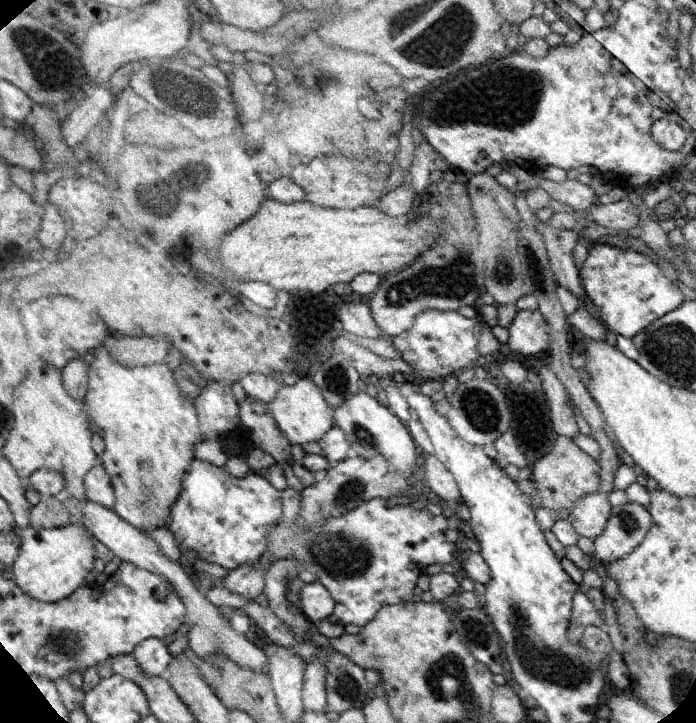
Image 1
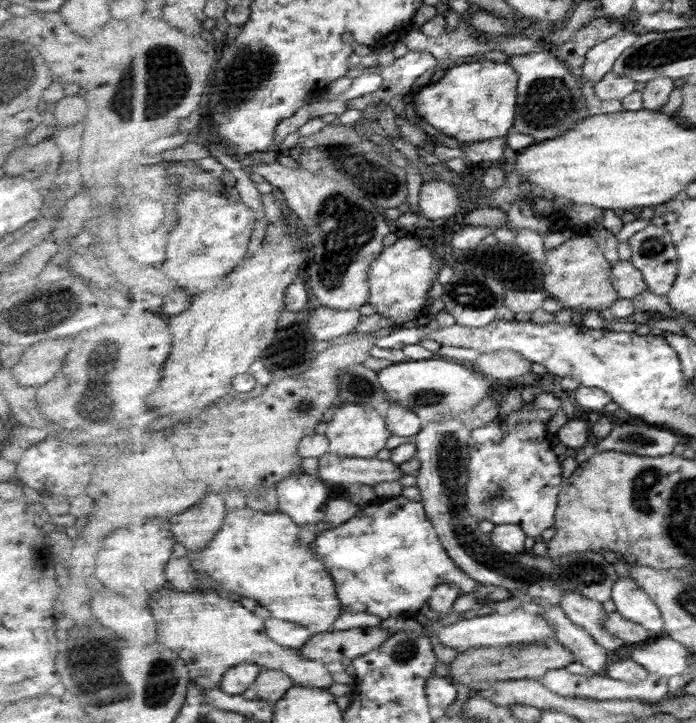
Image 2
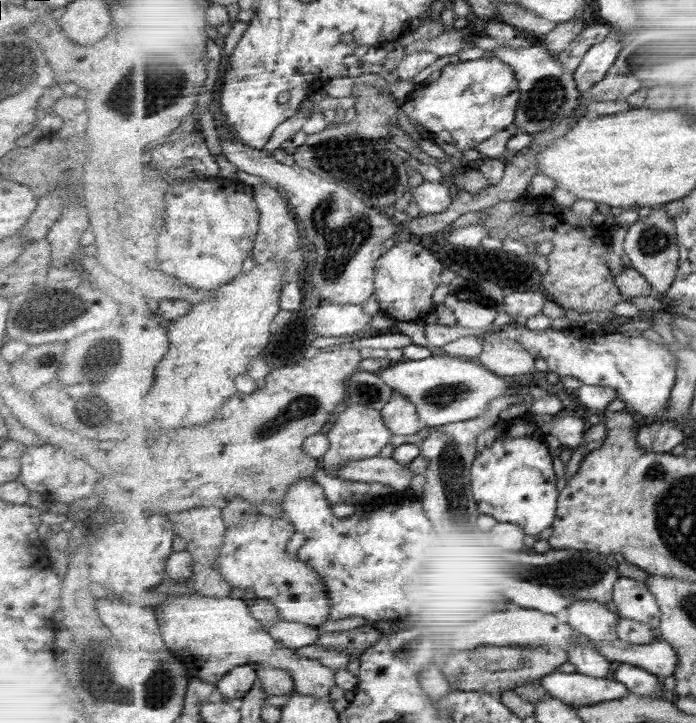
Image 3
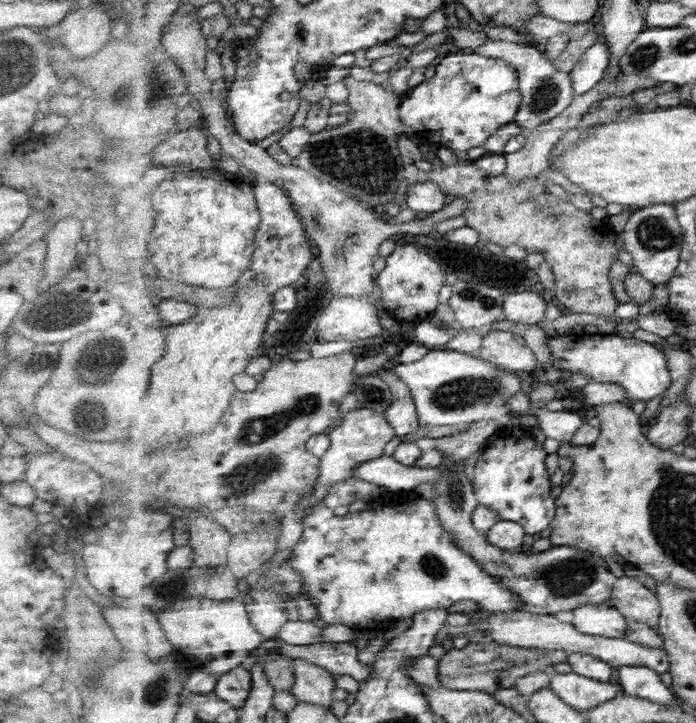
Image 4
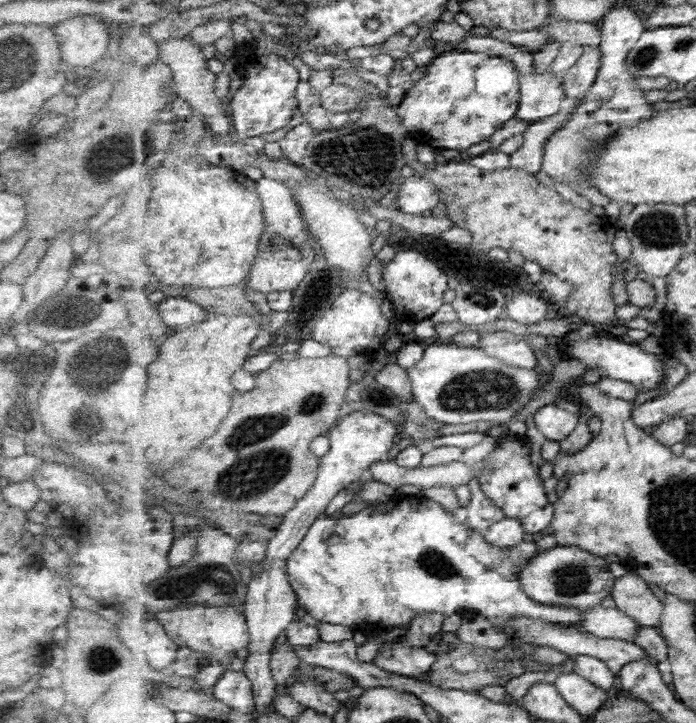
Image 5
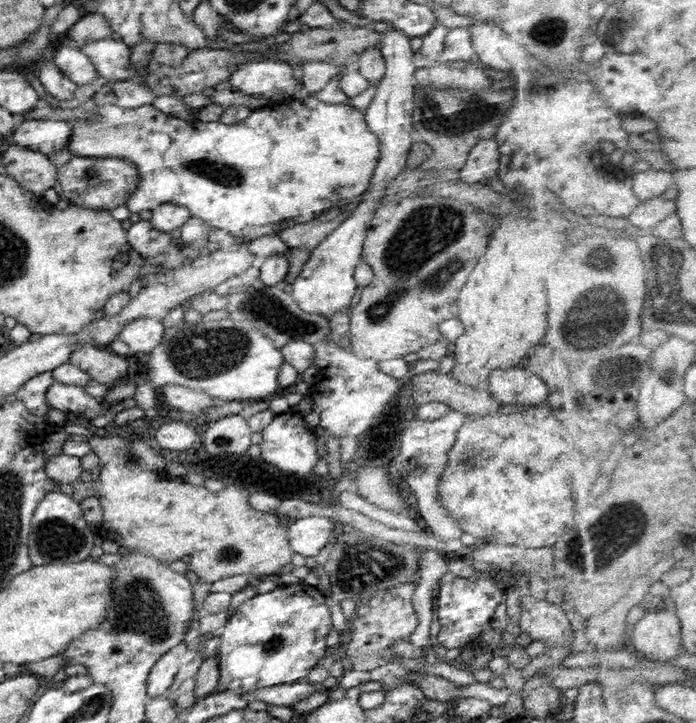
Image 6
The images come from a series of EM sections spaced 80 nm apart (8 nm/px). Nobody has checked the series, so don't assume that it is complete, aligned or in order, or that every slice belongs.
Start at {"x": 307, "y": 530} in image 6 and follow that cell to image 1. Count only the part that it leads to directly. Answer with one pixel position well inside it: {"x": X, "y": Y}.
{"x": 530, "y": 336}

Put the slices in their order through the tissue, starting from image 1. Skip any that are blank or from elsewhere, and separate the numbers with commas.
1, 2, 3, 4, 5, 6

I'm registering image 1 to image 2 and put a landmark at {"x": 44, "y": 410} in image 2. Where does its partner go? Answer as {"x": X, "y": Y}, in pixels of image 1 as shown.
{"x": 113, "y": 163}

